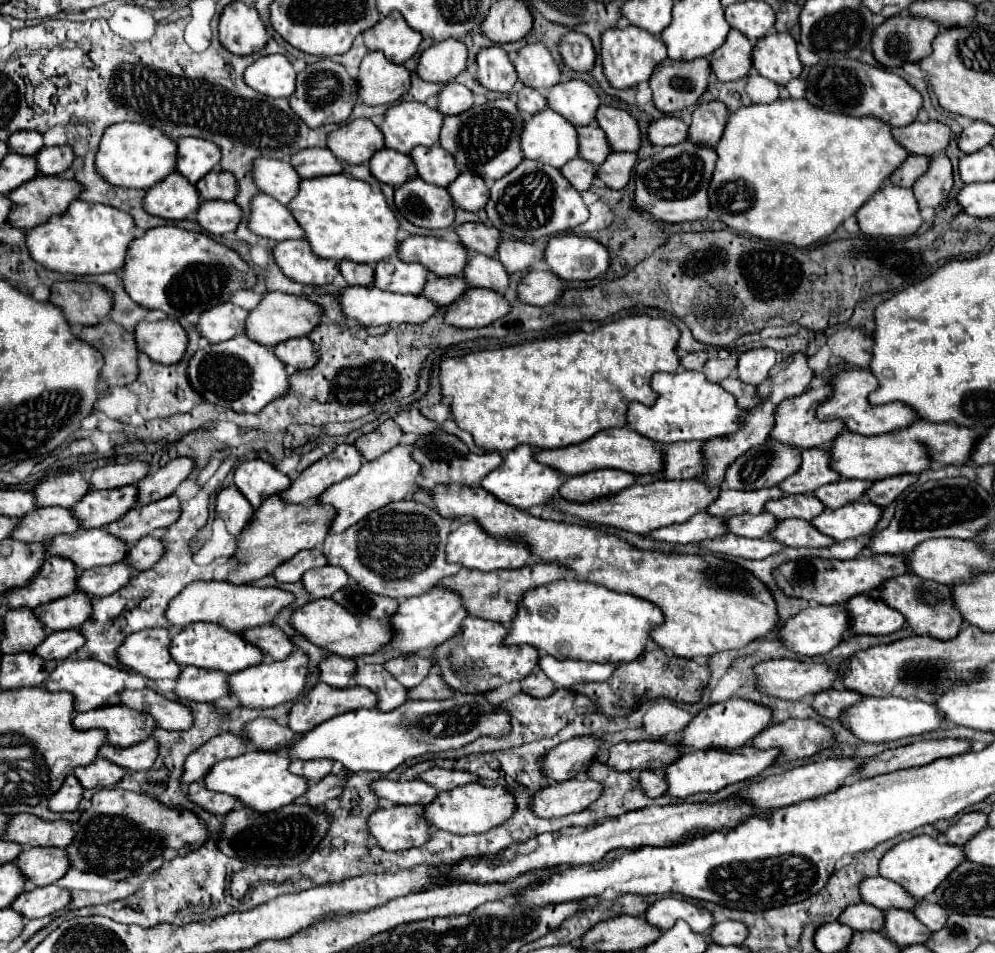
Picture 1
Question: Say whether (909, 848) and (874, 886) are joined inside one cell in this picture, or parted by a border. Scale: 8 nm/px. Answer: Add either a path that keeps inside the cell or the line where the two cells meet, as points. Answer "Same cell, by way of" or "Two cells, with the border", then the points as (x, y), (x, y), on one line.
Two cells, with the border (879, 876), (895, 881), (897, 884), (901, 885), (901, 888), (905, 889), (905, 892), (909, 893), (909, 896), (916, 897), (917, 900), (921, 900)

